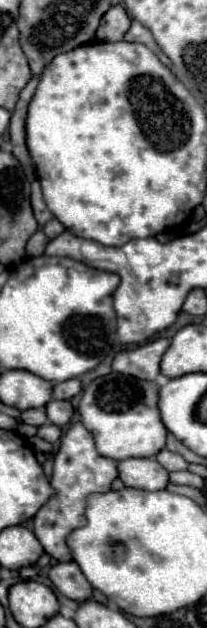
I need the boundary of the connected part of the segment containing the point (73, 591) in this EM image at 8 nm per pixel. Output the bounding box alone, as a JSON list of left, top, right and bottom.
[48,562,92,602]

